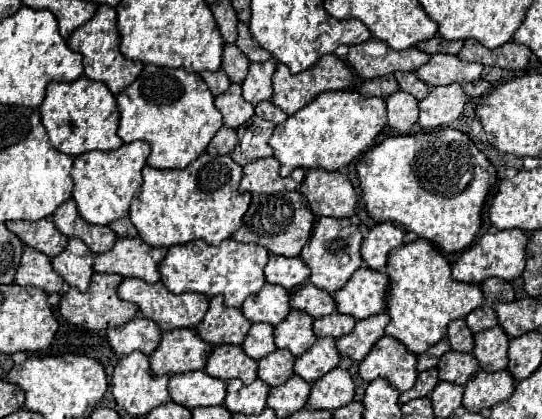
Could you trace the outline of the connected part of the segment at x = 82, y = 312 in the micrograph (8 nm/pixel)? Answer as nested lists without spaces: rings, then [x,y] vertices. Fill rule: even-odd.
[[[94,274],[88,292],[80,292],[78,288],[70,288],[62,296],[60,316],[70,324],[76,324],[76,326],[82,326],[82,328],[88,328],[94,332],[126,324],[128,320],[132,320],[138,314],[138,306],[132,302],[126,302],[118,296],[118,284],[122,280],[124,278],[118,274]]]

